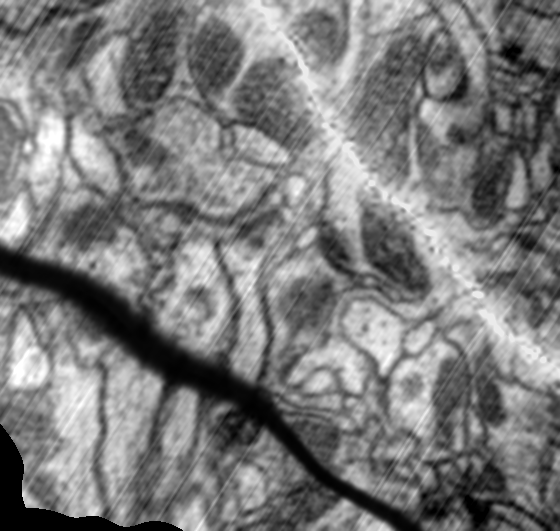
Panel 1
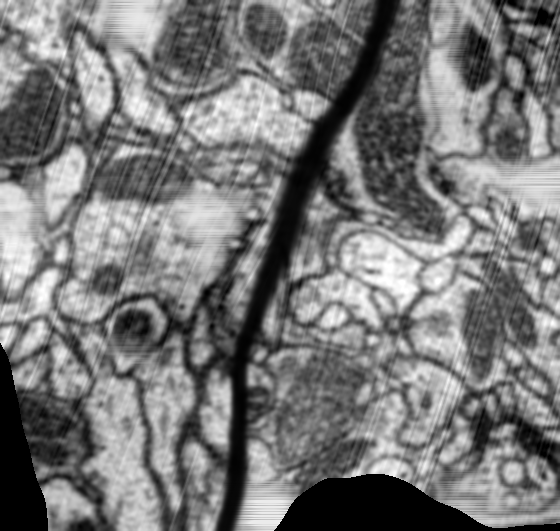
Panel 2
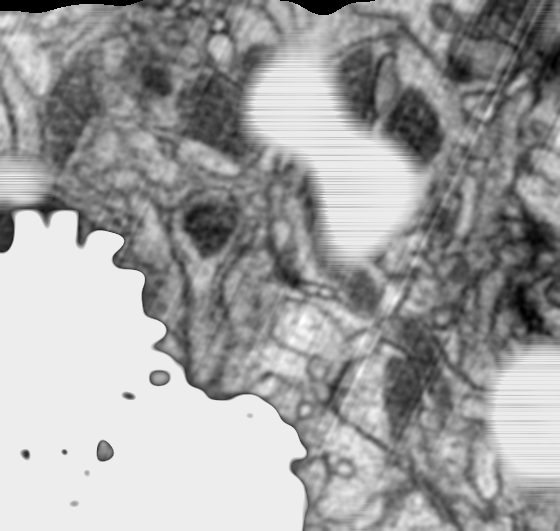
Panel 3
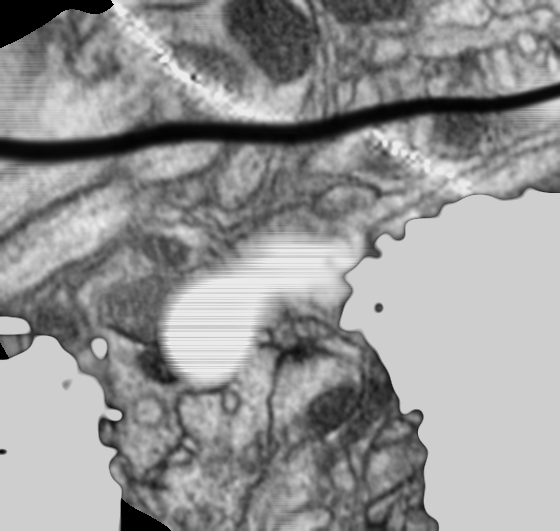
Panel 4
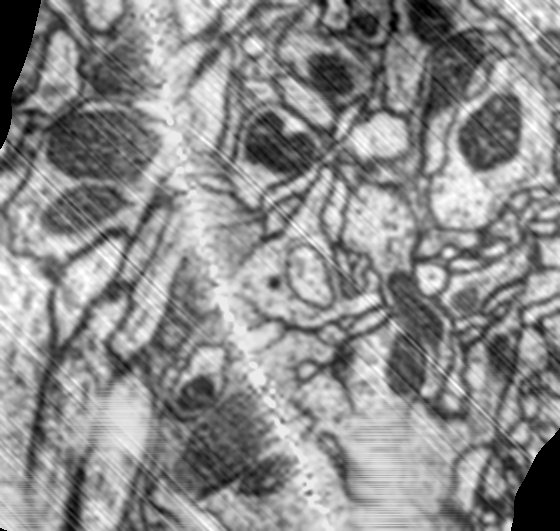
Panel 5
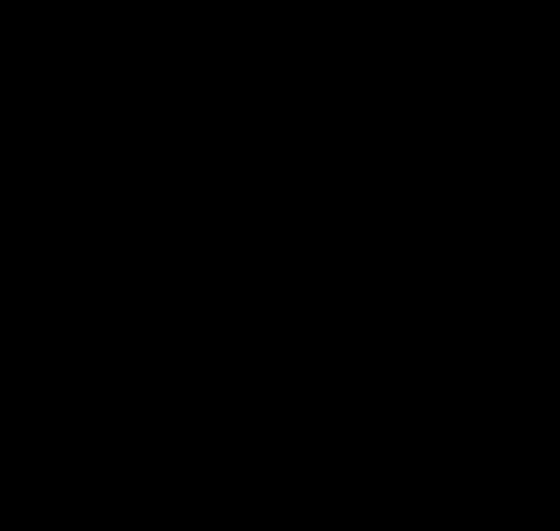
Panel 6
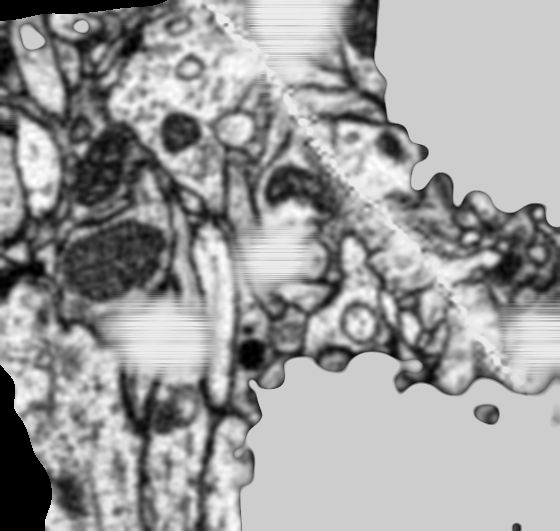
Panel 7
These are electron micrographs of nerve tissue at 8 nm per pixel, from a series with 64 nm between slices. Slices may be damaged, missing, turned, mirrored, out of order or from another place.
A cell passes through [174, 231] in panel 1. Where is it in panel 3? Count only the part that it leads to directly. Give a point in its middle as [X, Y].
[120, 209]

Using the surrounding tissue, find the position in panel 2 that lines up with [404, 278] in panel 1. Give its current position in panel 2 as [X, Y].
[415, 216]

